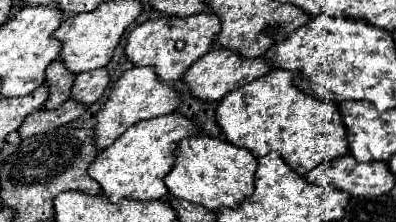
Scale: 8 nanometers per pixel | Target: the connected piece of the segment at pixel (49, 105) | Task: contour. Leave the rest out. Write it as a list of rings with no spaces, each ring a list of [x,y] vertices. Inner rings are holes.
[[[55,60],[45,70],[45,86],[49,86],[49,100],[45,100],[43,110],[55,110],[65,100],[69,100],[69,90],[73,86],[75,76],[67,72],[61,60]]]

